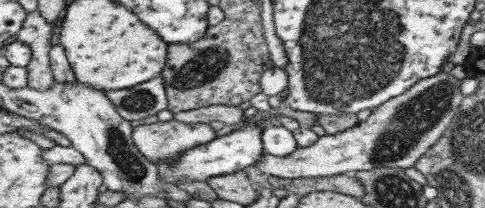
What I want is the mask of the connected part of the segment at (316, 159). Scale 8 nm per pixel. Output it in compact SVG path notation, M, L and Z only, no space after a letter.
M438 73L430 78L418 80L412 88L408 88L402 95L378 104L371 110L370 116L355 127L347 128L338 134L323 135L316 139L309 147L298 147L292 154L285 157L264 153L264 160L259 164L259 170L266 176L276 176L285 179L309 179L314 177L329 177L342 173L353 174L371 168L410 168L418 157L426 152L430 145L450 126L456 110L459 108L463 95L460 92L462 80L457 80L450 74Z

